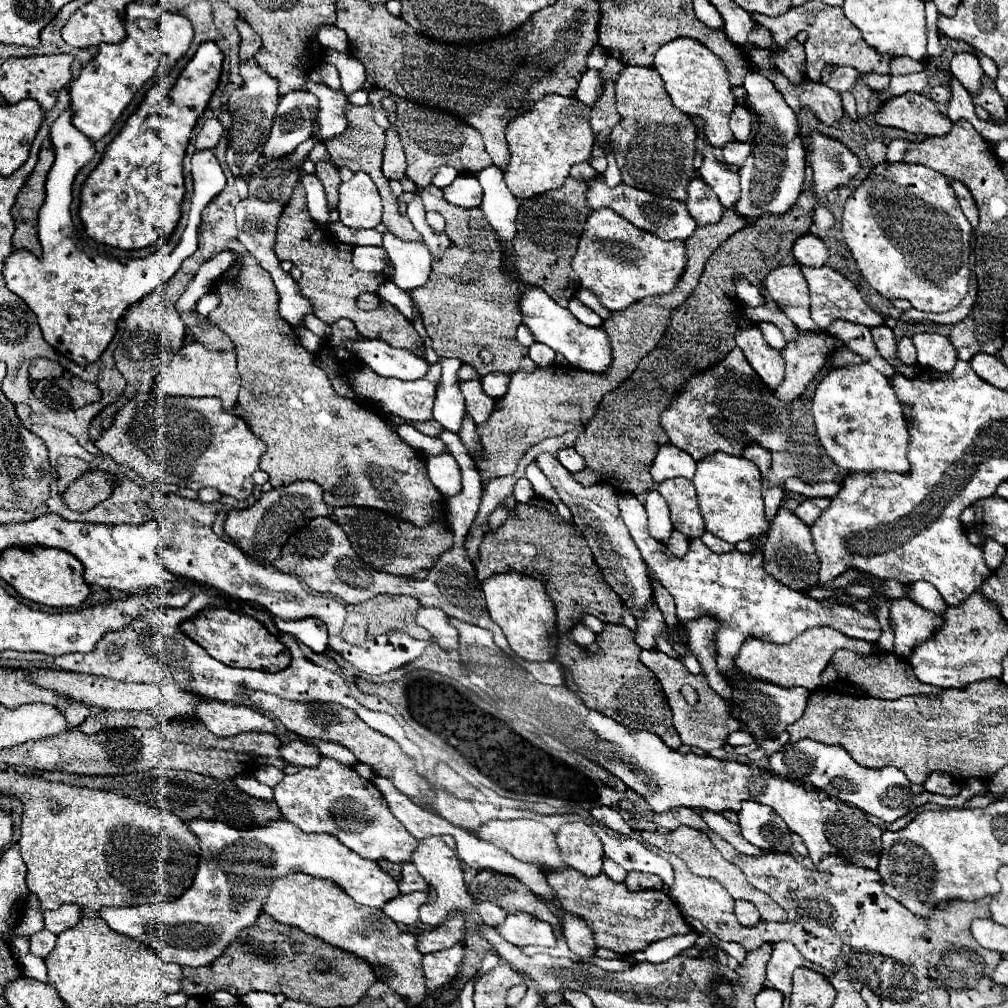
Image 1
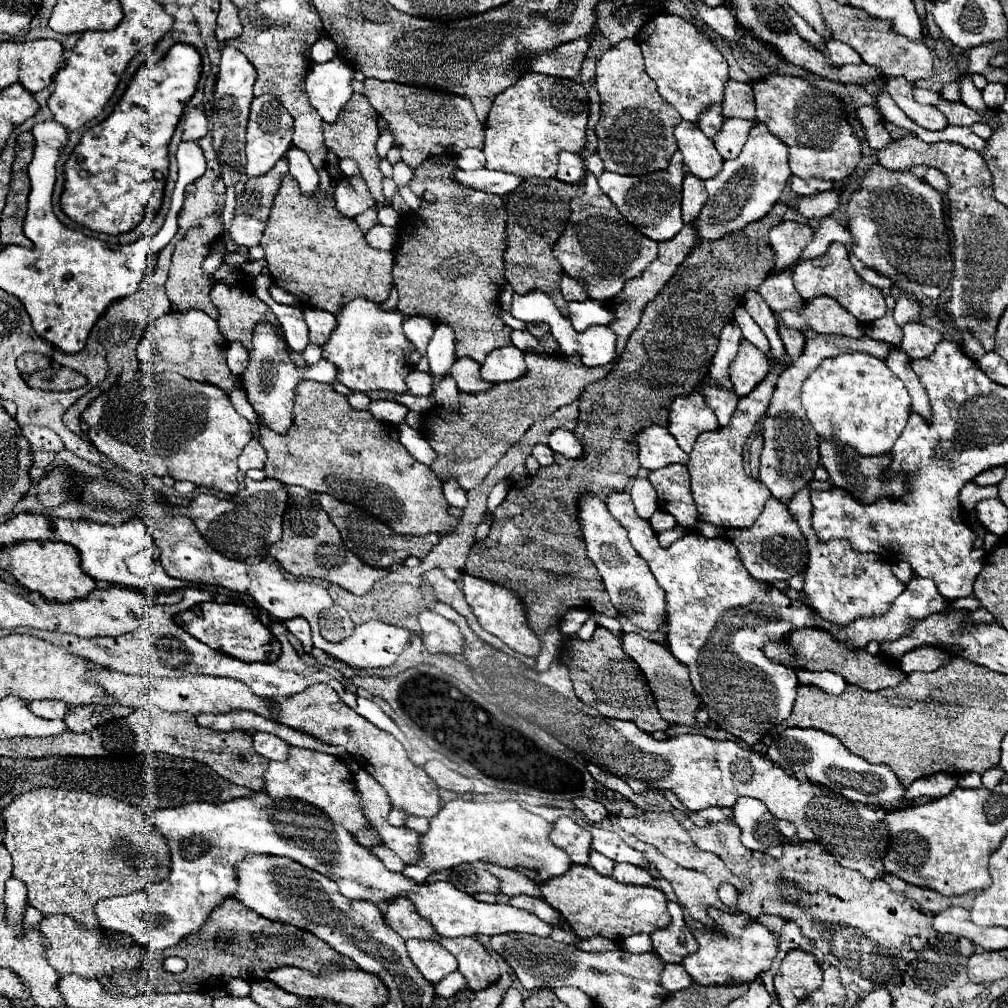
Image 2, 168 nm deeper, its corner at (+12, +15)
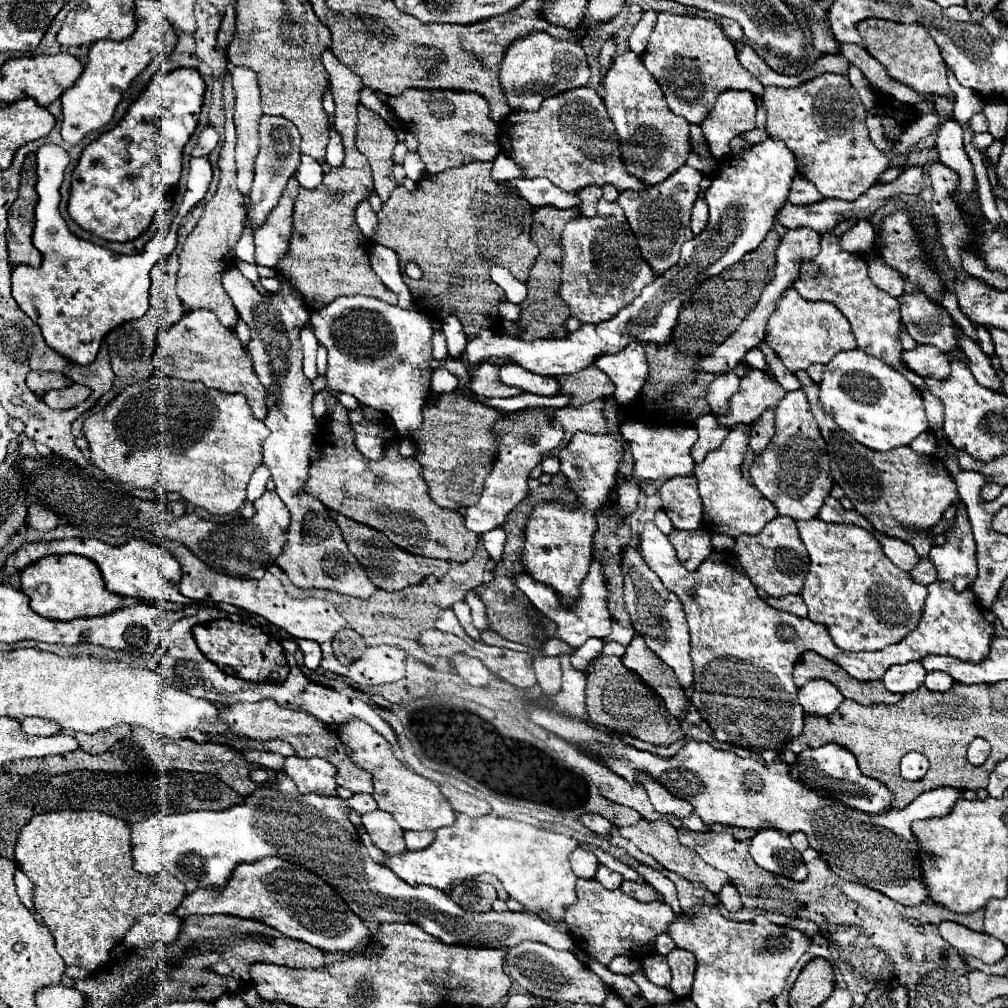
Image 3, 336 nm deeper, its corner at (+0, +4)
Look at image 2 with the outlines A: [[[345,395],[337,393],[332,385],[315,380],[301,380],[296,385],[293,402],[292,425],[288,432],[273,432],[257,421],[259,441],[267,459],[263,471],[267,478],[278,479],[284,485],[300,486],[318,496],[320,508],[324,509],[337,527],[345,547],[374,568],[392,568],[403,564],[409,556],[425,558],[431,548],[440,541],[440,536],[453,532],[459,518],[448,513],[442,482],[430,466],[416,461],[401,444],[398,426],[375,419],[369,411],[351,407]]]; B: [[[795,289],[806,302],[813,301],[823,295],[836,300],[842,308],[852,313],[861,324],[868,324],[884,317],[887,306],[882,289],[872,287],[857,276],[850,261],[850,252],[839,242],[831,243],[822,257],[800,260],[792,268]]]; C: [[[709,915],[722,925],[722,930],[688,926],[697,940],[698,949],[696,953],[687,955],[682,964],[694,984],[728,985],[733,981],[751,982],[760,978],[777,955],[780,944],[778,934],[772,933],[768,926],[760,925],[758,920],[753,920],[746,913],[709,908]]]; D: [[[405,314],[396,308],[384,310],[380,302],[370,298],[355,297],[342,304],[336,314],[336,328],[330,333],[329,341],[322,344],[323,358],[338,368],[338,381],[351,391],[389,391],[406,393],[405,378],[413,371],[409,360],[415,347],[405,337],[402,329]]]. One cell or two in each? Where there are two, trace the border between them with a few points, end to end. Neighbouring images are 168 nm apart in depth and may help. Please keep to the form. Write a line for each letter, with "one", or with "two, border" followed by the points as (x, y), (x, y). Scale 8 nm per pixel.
A: two, border (318, 496), (324, 492), (339, 500), (363, 507), (401, 534), (435, 532), (440, 535)
B: one
C: one
D: one

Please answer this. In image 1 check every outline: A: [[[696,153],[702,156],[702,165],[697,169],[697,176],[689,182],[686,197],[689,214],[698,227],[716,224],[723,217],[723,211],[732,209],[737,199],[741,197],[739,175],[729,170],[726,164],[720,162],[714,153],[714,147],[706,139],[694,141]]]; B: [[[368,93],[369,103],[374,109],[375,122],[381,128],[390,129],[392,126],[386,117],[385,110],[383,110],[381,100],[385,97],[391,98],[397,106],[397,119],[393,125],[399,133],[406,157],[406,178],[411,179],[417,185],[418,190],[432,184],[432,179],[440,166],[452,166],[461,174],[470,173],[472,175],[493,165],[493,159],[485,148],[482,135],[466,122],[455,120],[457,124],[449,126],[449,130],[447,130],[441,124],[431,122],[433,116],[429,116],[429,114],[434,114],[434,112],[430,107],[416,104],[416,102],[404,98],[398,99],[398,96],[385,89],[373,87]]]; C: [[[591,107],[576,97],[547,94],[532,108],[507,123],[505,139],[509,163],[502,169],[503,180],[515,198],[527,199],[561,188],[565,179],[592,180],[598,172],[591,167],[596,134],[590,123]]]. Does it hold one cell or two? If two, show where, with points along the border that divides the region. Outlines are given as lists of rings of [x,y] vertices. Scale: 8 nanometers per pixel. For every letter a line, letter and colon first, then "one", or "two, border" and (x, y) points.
A: two, border (697, 176), (708, 185), (726, 208)
B: one
C: two, border (589, 161), (585, 160), (575, 163), (569, 170), (570, 176)

